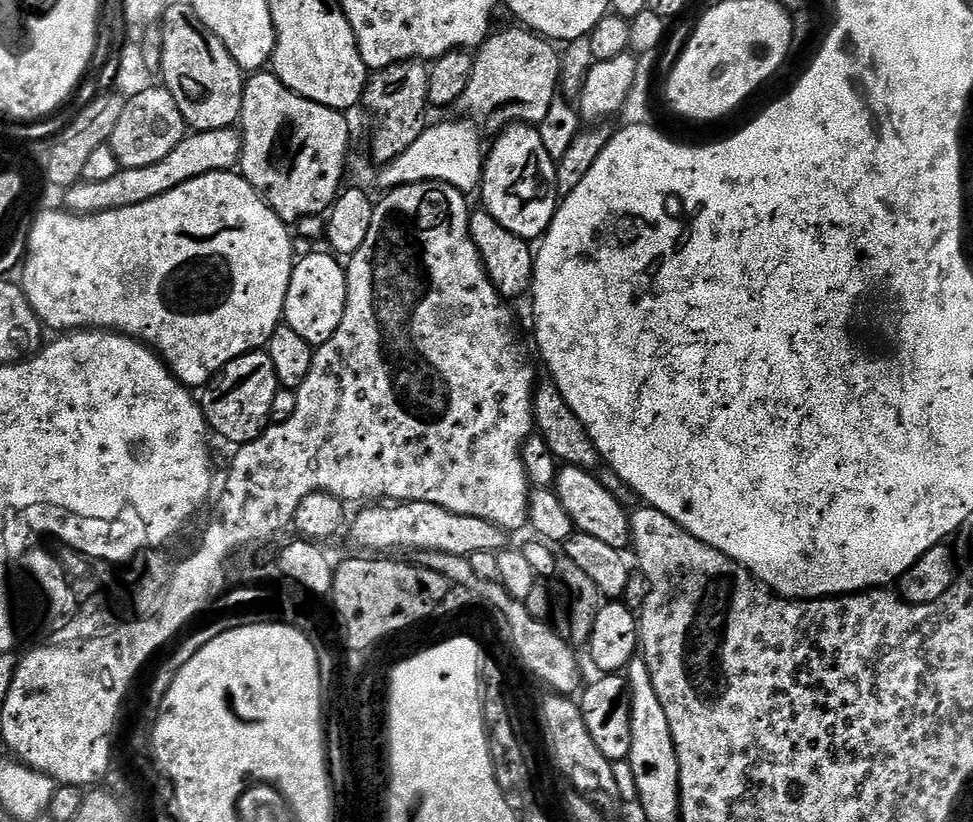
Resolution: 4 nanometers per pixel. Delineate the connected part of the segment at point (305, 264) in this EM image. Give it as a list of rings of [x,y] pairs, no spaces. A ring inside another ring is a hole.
[[[331,251],[312,252],[295,261],[292,266],[290,290],[286,290],[286,306],[283,323],[290,326],[314,346],[330,342],[330,338],[338,330],[338,322],[342,322],[342,314],[346,310],[346,294],[348,293],[348,274],[345,265]]]

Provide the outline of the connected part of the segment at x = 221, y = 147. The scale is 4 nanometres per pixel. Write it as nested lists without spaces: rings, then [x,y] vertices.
[[[235,127],[210,130],[209,132],[193,131],[191,134],[185,135],[184,140],[178,142],[178,146],[174,146],[174,150],[170,150],[170,154],[166,154],[166,158],[162,158],[162,162],[154,162],[154,166],[121,168],[118,174],[114,174],[114,178],[103,180],[103,182],[86,182],[85,180],[80,180],[76,184],[71,184],[63,193],[64,200],[68,203],[65,204],[67,211],[87,214],[90,212],[118,210],[126,206],[138,206],[138,202],[150,202],[150,198],[158,198],[162,194],[166,194],[170,190],[177,188],[182,182],[193,180],[202,174],[227,172],[235,169],[240,162],[241,143],[241,133]]]

